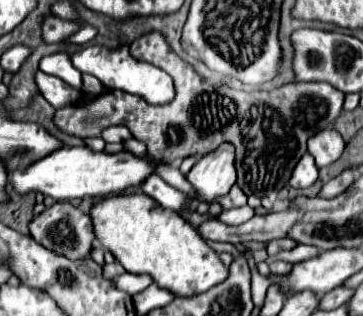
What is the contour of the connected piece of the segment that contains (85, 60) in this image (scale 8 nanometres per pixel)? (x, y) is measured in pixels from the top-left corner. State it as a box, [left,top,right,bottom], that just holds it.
[73,46,175,104]

